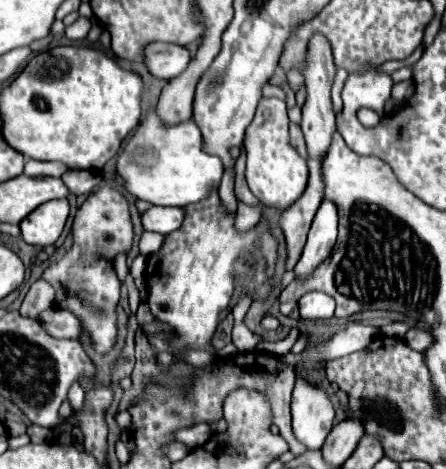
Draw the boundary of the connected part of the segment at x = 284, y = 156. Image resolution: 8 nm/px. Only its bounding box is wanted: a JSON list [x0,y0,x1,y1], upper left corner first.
[244,97,308,211]

